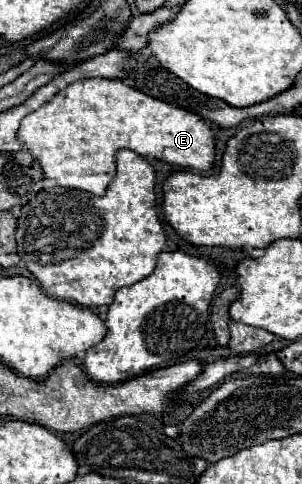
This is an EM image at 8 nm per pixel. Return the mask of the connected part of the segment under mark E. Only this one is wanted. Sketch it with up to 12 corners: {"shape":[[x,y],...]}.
{"shape":[[83,79],[17,141],[61,187],[103,195],[115,153],[207,171],[211,129],[123,81]]}

